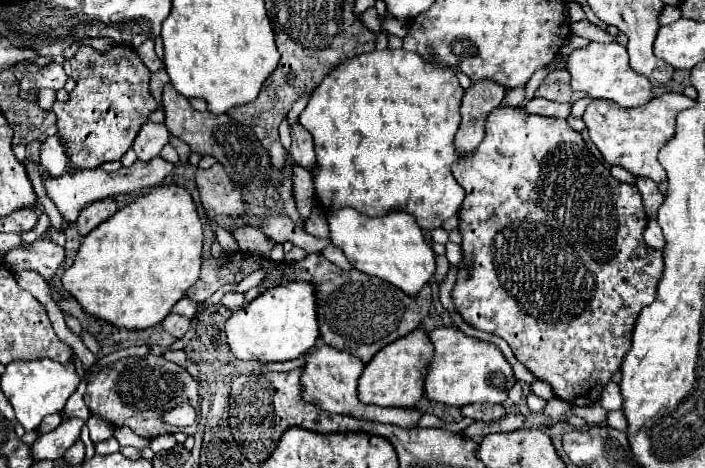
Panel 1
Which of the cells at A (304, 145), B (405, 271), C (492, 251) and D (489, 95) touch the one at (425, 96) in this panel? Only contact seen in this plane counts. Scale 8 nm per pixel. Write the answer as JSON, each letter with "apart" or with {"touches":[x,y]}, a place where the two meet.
{"A":{"touches":[312,142]},"B":{"touches":[379,215]},"C":{"touches":[459,184]},"D":{"touches":[459,125]}}

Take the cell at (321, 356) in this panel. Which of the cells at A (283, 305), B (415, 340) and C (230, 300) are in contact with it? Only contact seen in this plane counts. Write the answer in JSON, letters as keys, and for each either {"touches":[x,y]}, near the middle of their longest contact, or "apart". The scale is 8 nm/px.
{"A":{"touches":[311,347]},"B":{"touches":[376,404]},"C":"apart"}

